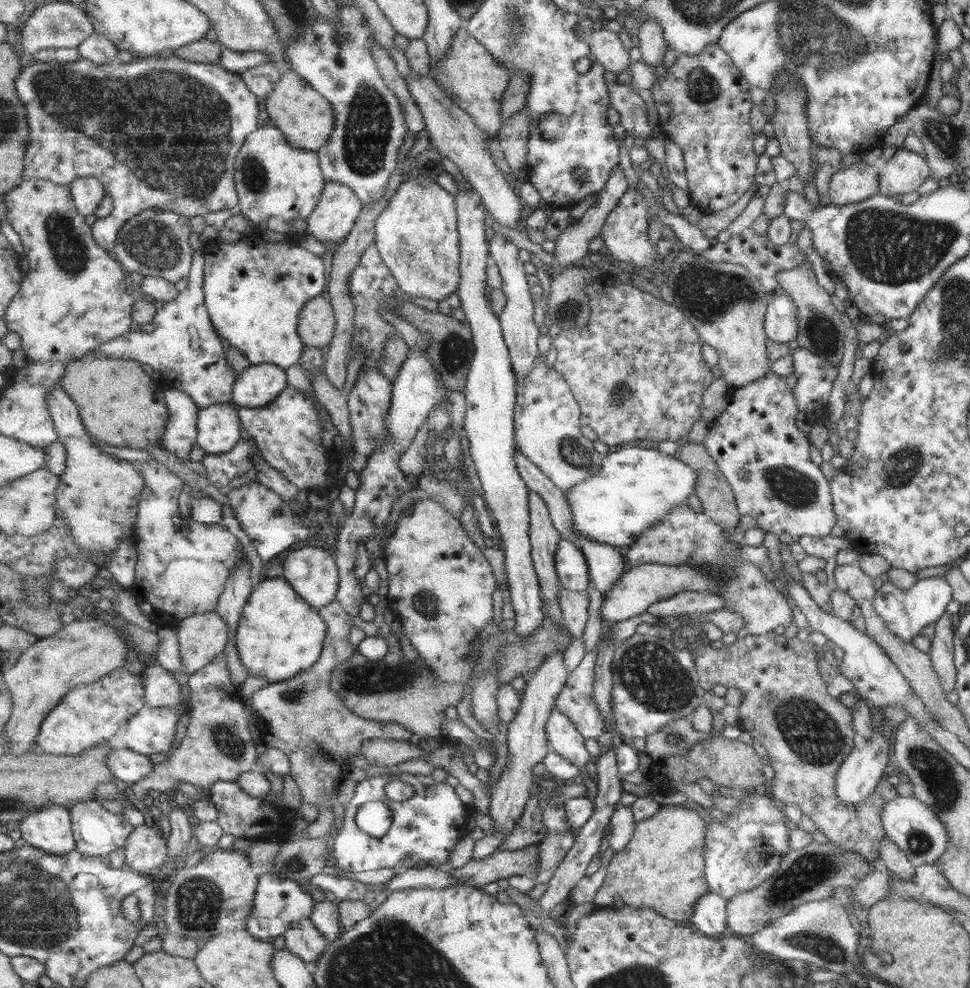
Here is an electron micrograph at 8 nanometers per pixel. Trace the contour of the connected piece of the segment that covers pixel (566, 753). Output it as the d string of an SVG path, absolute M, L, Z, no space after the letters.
M553 707L550 720L545 728L551 748L555 749L563 758L577 765L581 770L591 768L593 758L585 748L585 738L575 729L568 716Z

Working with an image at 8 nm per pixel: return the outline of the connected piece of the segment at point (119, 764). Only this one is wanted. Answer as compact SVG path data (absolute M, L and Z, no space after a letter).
M127 747L113 748L112 754L108 756L108 765L116 778L128 784L139 782L153 772L153 762L149 755L135 752Z

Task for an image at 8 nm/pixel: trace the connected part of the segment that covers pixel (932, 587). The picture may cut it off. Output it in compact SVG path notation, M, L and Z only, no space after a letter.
M938 575L916 579L909 590L899 589L887 581L879 589L877 588L871 599L871 606L891 634L910 643L914 637L920 635L921 628L933 625L946 612L946 606L951 600L949 584L944 577Z

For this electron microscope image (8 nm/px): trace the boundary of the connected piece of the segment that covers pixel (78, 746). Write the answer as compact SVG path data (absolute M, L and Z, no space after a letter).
M118 668L105 678L71 689L40 726L37 745L45 752L58 755L76 755L111 740L119 726L146 705L142 674L133 675L127 668Z

